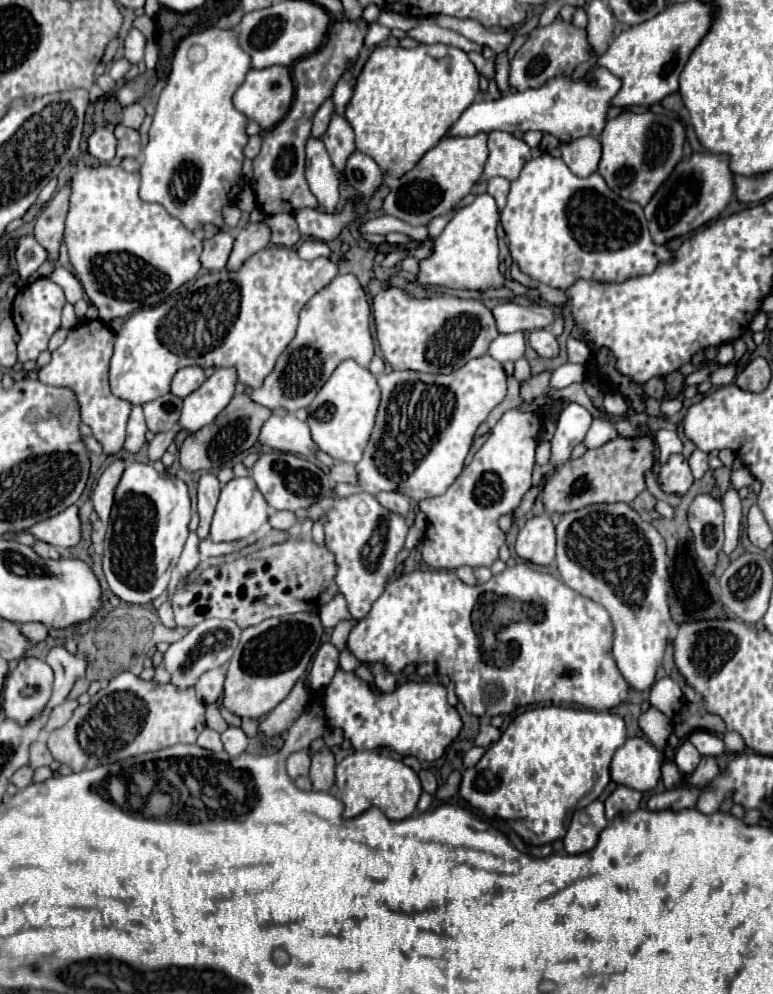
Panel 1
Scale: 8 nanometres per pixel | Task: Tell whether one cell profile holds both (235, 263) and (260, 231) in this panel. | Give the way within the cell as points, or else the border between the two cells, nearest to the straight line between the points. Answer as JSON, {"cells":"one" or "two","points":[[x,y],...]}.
{"cells":"one","points":[[243,242]]}

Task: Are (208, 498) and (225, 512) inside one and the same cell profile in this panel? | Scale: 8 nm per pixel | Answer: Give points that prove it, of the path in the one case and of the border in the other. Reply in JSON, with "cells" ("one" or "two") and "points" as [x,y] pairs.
{"cells":"two","points":[[210,537],[210,525],[215,513],[216,505],[218,504],[218,499],[221,493],[222,485]]}

